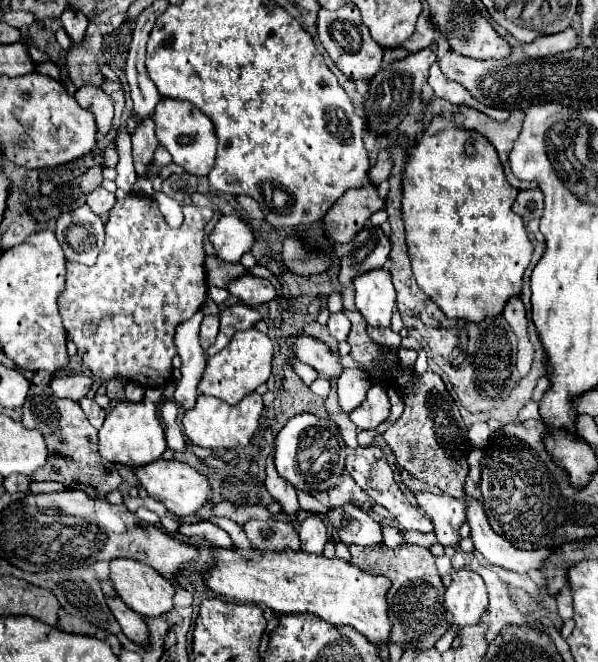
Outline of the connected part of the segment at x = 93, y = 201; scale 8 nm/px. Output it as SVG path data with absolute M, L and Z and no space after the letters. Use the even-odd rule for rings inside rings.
M99 187L99 189L95 189L89 197L87 197L87 205L91 207L91 211L95 213L95 215L105 215L105 213L109 213L111 209L113 209L113 205L115 205L115 195L113 193L109 193L109 191L105 191L103 187Z

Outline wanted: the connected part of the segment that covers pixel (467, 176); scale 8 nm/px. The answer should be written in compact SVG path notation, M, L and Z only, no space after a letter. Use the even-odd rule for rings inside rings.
M435 117L433 123L429 125L429 129L419 137L419 141L413 145L411 155L407 155L405 161L405 171L403 171L403 223L405 223L405 231L407 231L407 247L409 247L409 257L413 263L413 275L417 279L417 285L421 287L421 291L435 303L439 305L439 309L449 317L449 319L463 319L463 321L473 321L473 323L481 323L485 319L495 319L497 315L503 313L505 303L513 297L513 295L521 295L521 287L523 287L523 273L531 261L533 255L533 243L527 237L527 231L523 227L523 219L519 215L515 215L511 211L511 205L517 197L517 189L509 185L509 181L505 179L501 161L497 157L495 147L491 147L491 143L475 133L475 131L465 131L463 127L455 125L453 121L447 121L443 117Z

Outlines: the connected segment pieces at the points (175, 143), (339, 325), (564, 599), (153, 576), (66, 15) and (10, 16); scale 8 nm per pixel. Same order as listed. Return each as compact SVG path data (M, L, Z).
M163 97L149 117L155 121L155 135L159 145L163 145L171 153L173 163L183 167L191 175L207 177L215 165L215 153L217 153L217 135L211 119L191 103L169 97Z
M345 311L331 313L329 323L327 323L327 329L329 329L329 333L331 333L333 339L337 339L337 341L345 341L347 335L349 335L349 327L351 327L351 323L349 323Z
M565 587L559 595L557 595L557 611L563 619L571 619L573 617L573 597L571 597L571 587Z
M115 559L109 563L109 569L111 569L109 579L111 579L117 595L135 613L139 613L143 617L157 617L157 615L163 615L171 609L175 587L167 579L163 579L153 567L139 563L139 561L133 561L133 559Z
M63 11L61 15L61 23L67 31L67 35L75 41L75 43L81 43L83 37L85 37L85 29L87 29L87 17L81 13L81 11Z
M11 11L11 13L7 13L1 21L11 23L11 27L23 29L25 25L33 25L33 23L35 23L35 15L33 15L33 13L27 13L27 11Z

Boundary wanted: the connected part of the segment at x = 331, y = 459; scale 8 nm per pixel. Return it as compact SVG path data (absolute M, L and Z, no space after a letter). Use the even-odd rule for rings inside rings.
M311 413L295 415L275 437L275 467L283 479L295 489L319 493L337 485L345 463L345 441L339 427L331 419L321 419Z

